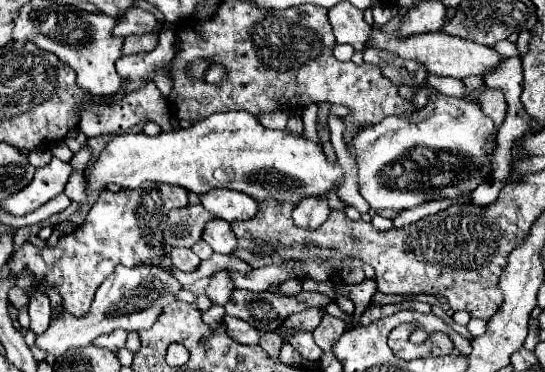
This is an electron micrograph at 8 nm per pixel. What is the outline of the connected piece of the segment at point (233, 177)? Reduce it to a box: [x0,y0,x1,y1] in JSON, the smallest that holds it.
[89,112,345,202]

